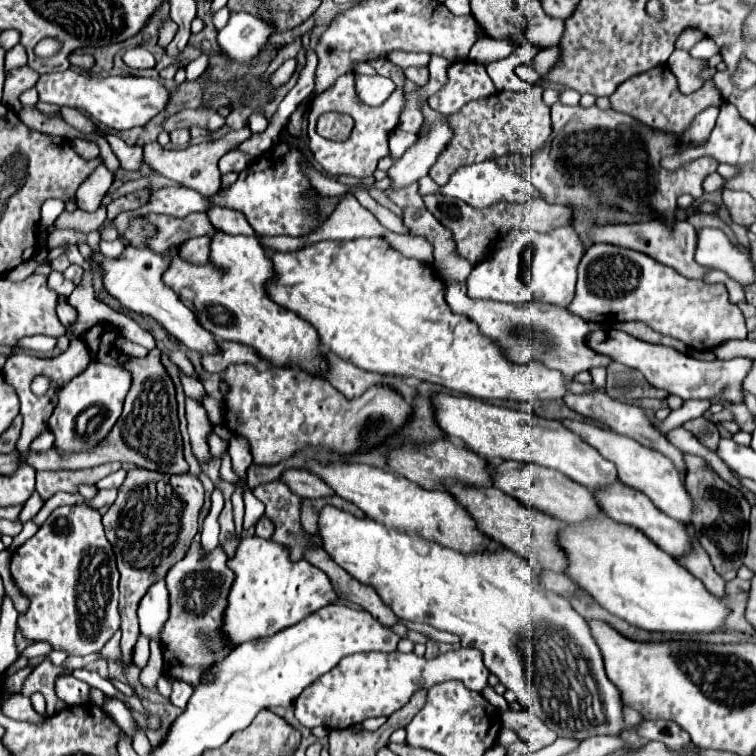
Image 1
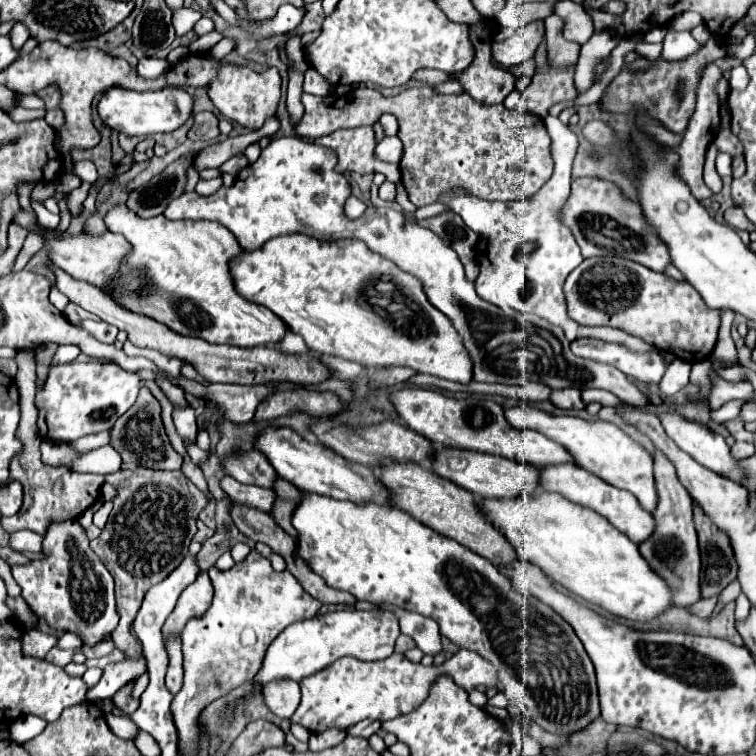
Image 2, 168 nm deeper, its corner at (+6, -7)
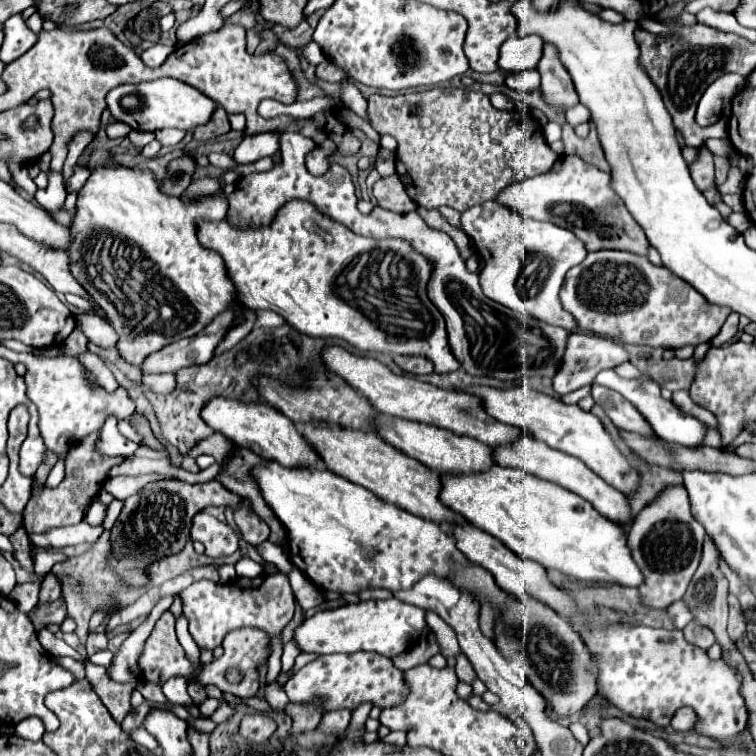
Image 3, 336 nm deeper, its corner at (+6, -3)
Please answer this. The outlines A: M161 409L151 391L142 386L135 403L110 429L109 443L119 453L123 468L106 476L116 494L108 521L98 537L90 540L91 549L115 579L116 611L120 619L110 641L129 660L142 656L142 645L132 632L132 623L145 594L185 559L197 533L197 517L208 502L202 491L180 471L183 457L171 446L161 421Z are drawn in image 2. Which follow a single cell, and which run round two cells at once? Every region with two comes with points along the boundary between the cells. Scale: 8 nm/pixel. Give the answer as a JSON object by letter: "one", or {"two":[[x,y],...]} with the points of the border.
{"A":{"two":[[123,466],[137,465],[153,469],[179,470]]}}

